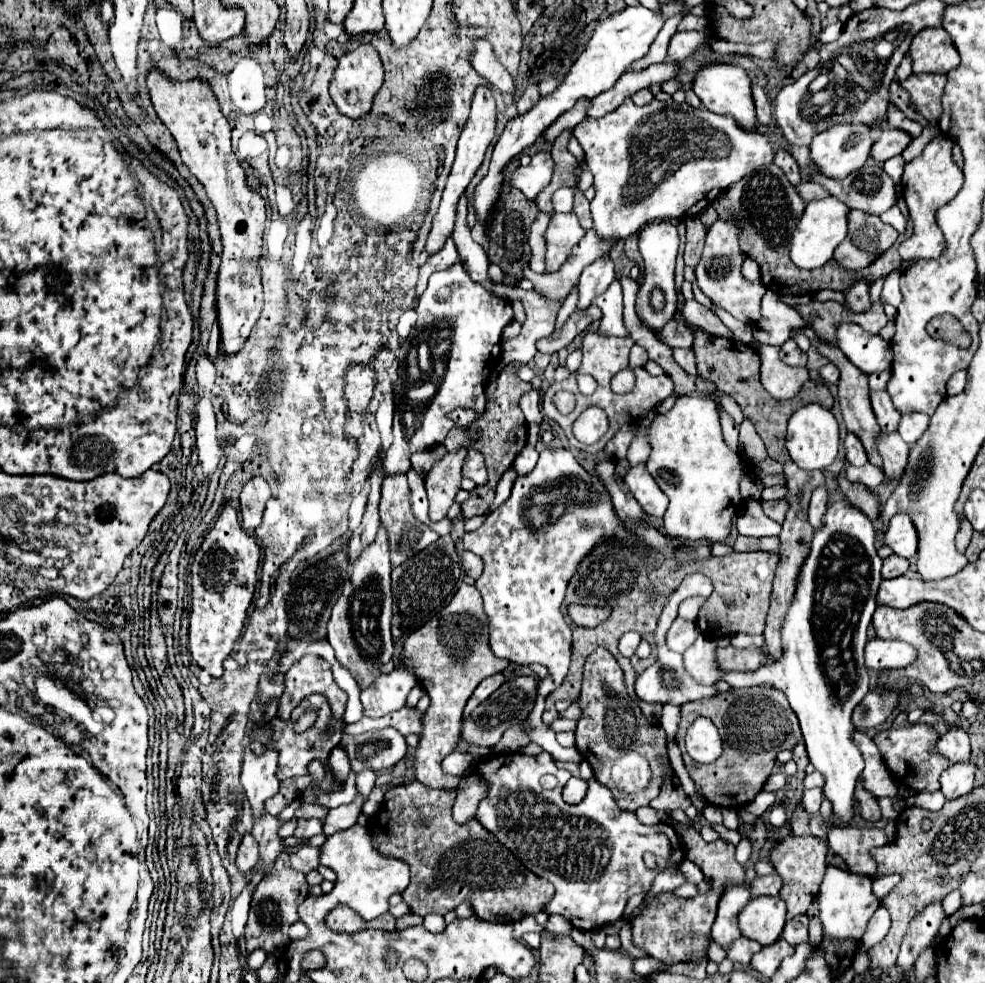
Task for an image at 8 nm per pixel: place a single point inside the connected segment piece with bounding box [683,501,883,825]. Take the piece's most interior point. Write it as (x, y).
(822, 672)

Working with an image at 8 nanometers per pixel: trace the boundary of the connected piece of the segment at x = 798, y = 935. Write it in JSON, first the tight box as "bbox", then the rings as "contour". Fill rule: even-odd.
{"bbox":[783,915,809,945],"contour":[[[797,915],[793,921],[787,921],[785,929],[783,929],[783,939],[789,941],[791,945],[809,941],[809,937],[807,937],[807,923],[809,923],[807,915]]]}

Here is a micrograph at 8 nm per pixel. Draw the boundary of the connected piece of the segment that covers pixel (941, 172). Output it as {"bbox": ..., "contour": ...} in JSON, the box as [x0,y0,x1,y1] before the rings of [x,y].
{"bbox":[899,133,963,261],"contour":[[[939,133],[925,145],[925,149],[921,151],[919,157],[915,157],[911,163],[905,165],[901,185],[903,185],[903,199],[909,207],[909,217],[913,219],[913,235],[907,241],[903,241],[899,247],[903,261],[907,261],[907,259],[937,259],[939,255],[943,255],[943,251],[947,247],[943,233],[941,233],[939,225],[935,223],[935,211],[941,205],[945,205],[947,201],[951,201],[963,187],[963,173],[953,163],[951,147],[953,147],[953,141],[947,135]]]}

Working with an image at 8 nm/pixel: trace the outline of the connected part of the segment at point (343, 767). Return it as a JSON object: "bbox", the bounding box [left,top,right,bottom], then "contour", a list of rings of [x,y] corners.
{"bbox":[329,747,351,779],"contour":[[[335,747],[335,749],[331,751],[329,765],[331,765],[333,773],[335,773],[339,779],[347,779],[349,769],[351,769],[351,763],[349,763],[349,759],[347,759],[347,757],[339,757],[339,747]]]}

